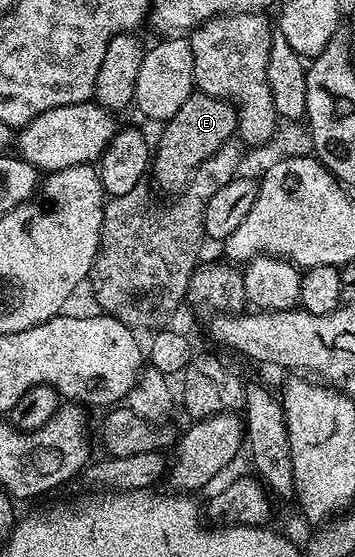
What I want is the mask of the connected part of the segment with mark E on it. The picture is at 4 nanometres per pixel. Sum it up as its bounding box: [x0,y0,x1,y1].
[151,92,238,194]

